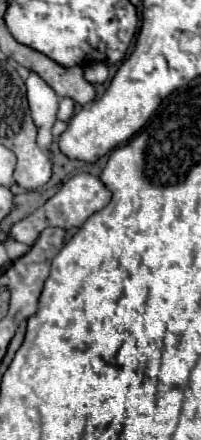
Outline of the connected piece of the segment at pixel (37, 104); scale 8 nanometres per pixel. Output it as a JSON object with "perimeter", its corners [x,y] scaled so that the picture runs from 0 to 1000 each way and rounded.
{"perimeter":[[[149,161],[129,180],[129,220],[149,261],[189,289],[189,330],[199,339],[239,343],[259,330],[259,284],[289,252],[289,216],[179,166]]]}

